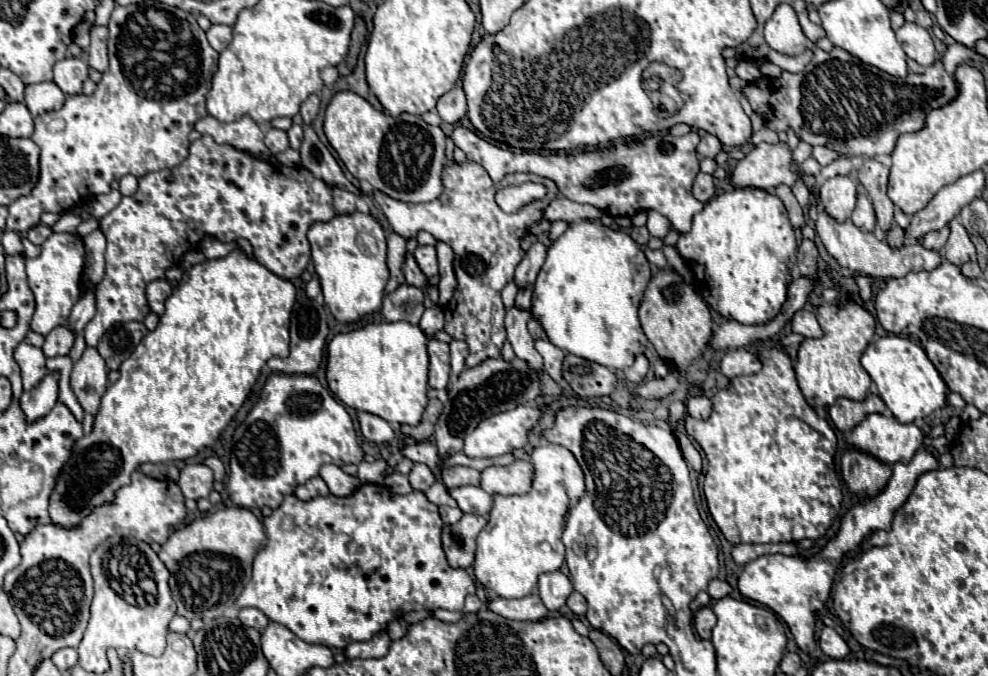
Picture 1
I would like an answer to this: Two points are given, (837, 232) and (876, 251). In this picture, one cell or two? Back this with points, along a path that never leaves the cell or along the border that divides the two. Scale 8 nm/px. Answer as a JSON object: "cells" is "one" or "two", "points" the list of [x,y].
{"cells":"one","points":[[859,243]]}

